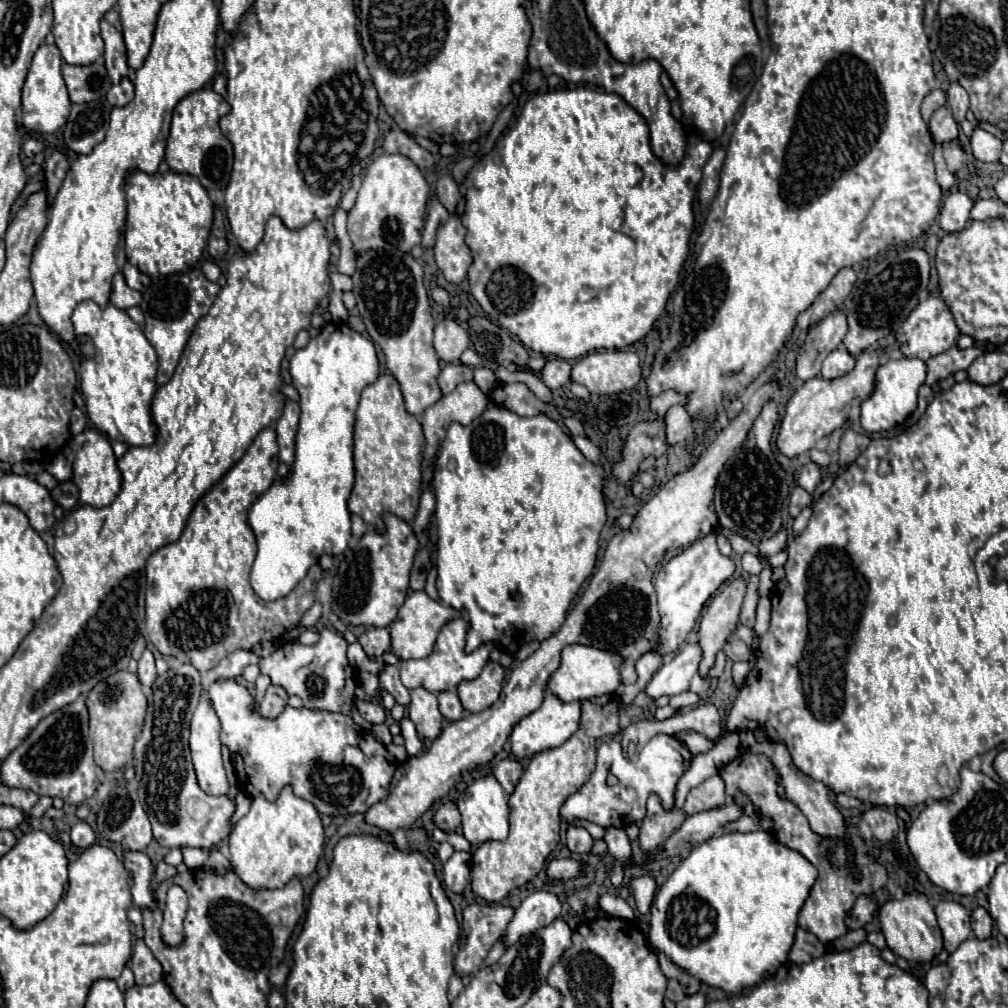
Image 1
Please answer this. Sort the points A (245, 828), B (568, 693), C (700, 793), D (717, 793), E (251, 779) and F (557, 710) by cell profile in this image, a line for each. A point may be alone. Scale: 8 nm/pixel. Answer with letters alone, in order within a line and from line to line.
A
B
C D
E
F

